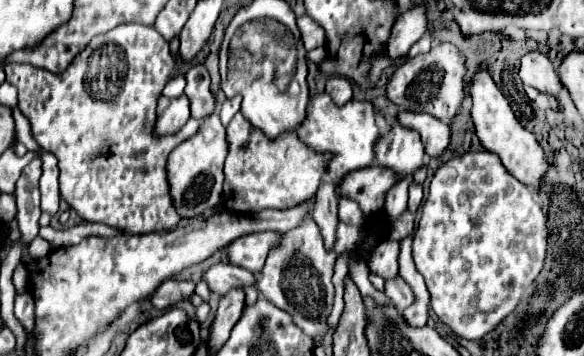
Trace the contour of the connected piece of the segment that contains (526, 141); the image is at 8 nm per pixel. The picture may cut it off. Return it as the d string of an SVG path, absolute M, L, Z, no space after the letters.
M484 65L478 67L478 71L474 73L474 77L470 81L470 97L472 97L472 121L474 121L474 129L476 129L478 139L484 145L484 149L496 153L500 157L500 161L504 163L504 167L518 181L522 181L524 185L532 185L534 189L540 187L542 177L544 177L544 173L548 169L544 151L542 151L540 143L536 141L536 137L518 123L518 119L516 119L510 103L506 101L506 97L502 95L502 91L496 87L490 71Z

